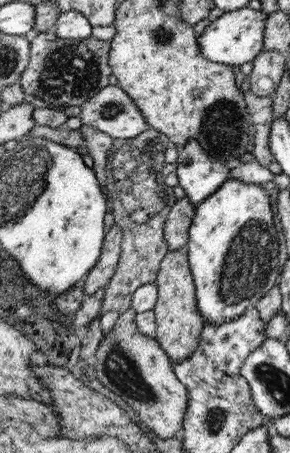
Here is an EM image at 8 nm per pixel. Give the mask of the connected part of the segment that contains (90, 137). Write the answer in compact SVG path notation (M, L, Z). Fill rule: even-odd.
M81 124L80 132L84 137L83 147L87 149L86 151L93 161L91 171L96 177L97 184L103 188L106 186L105 162L107 152L113 143L113 138L85 124Z

